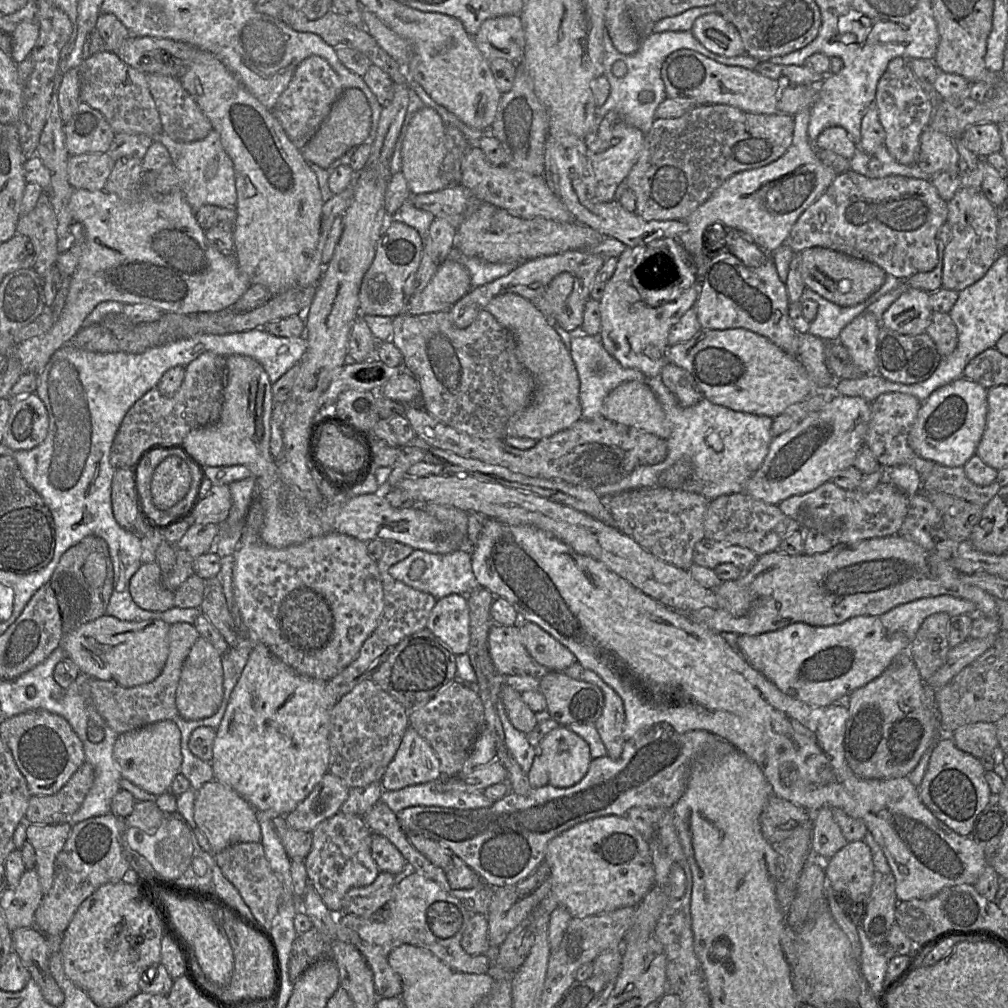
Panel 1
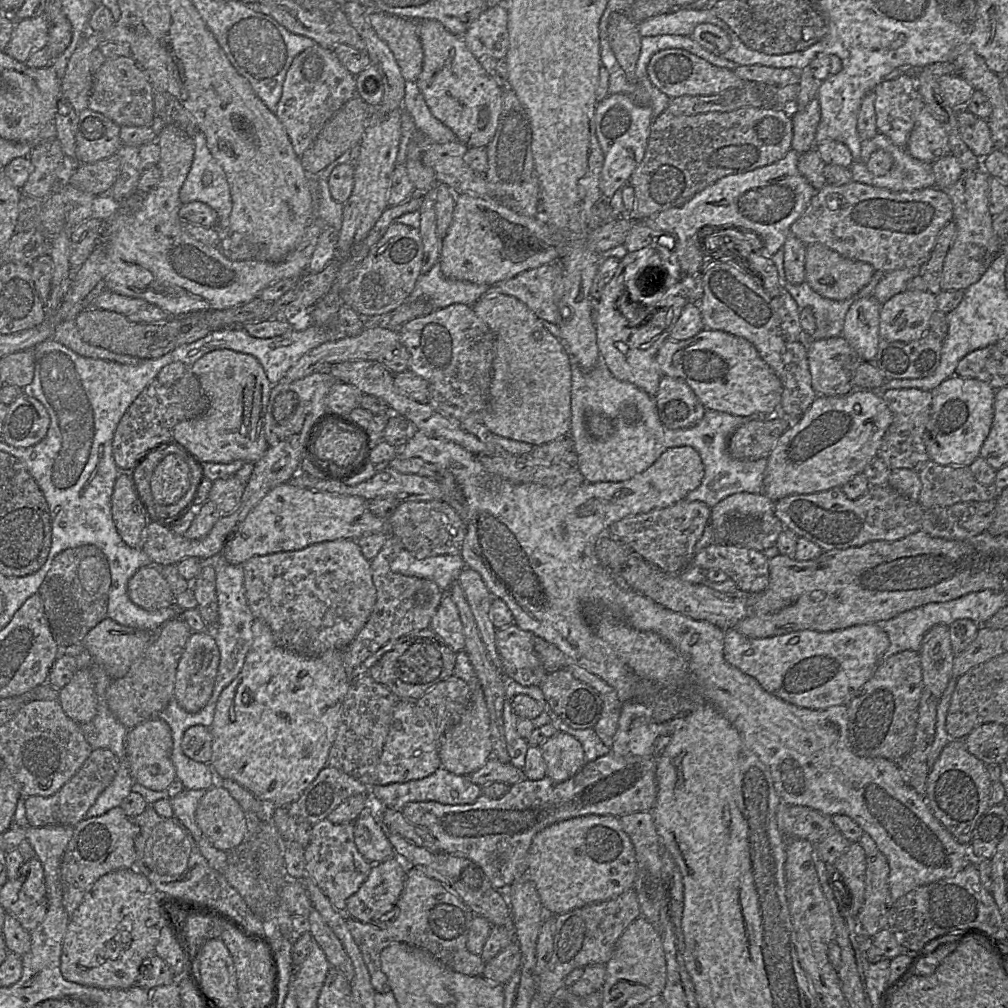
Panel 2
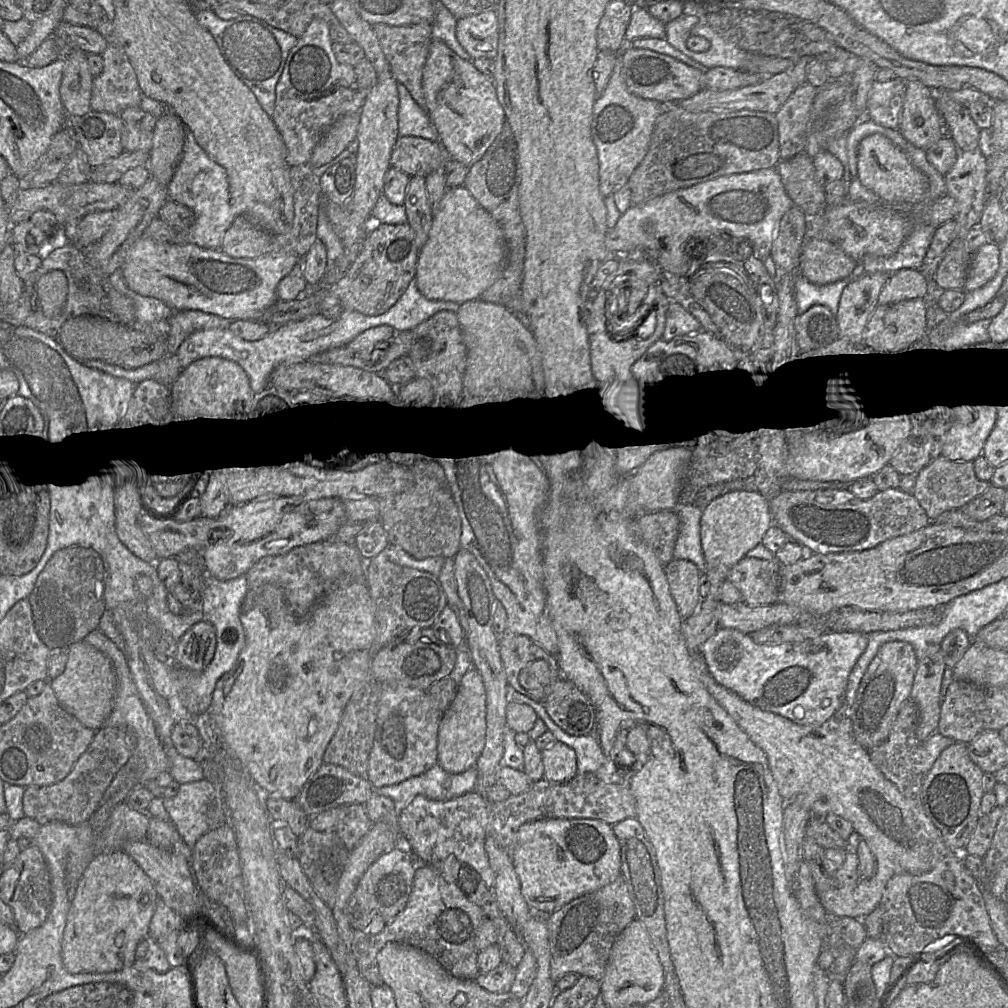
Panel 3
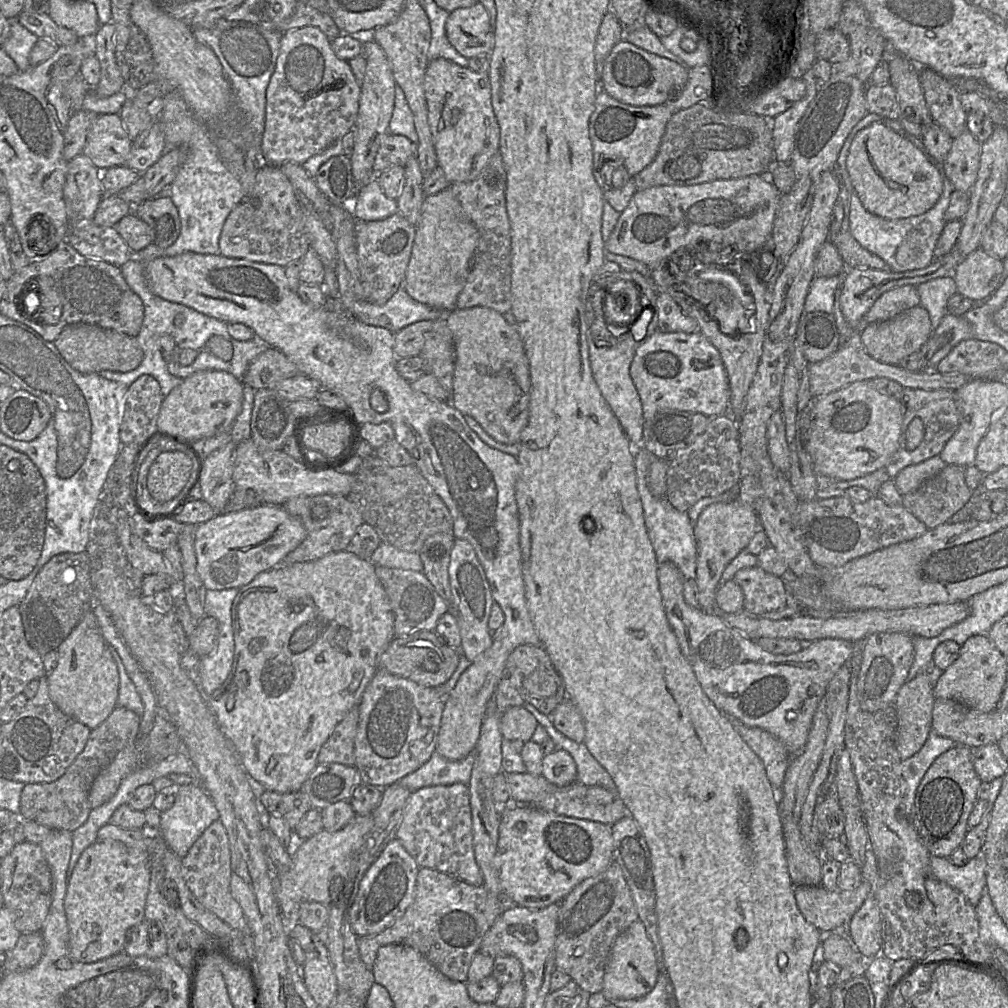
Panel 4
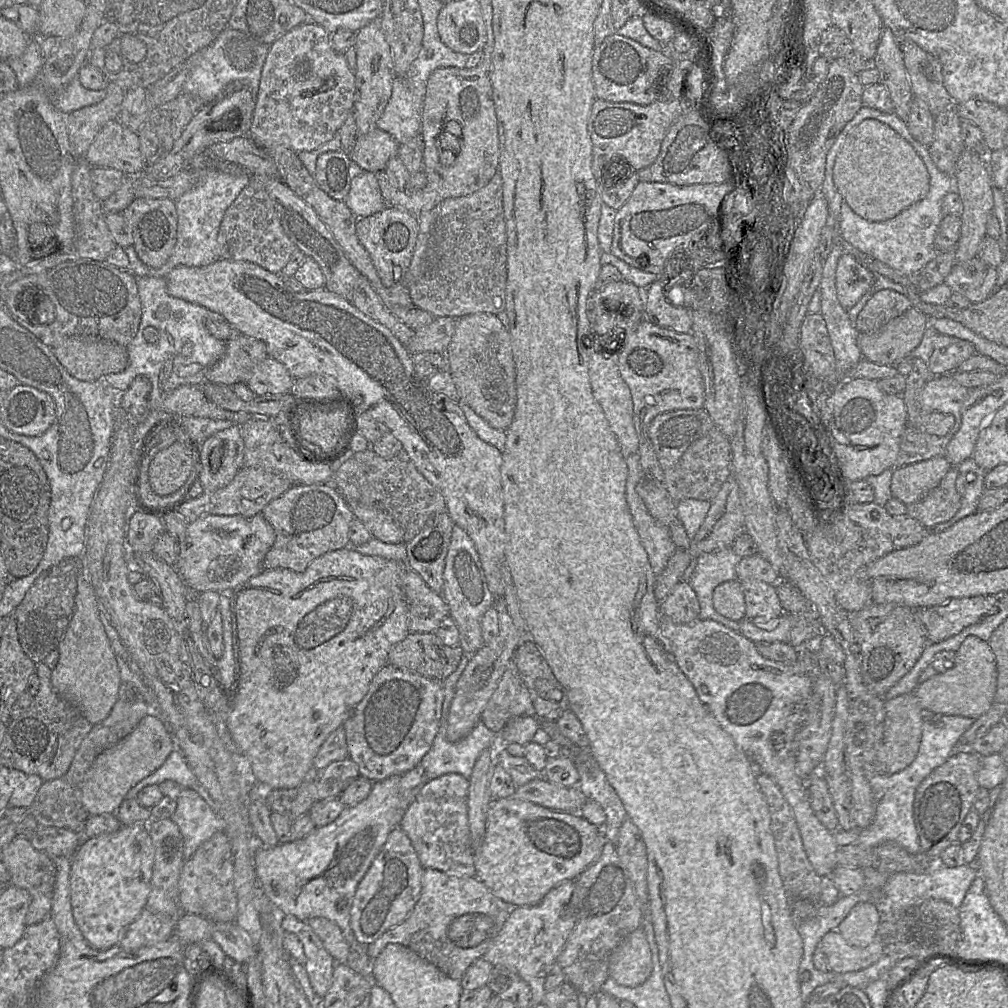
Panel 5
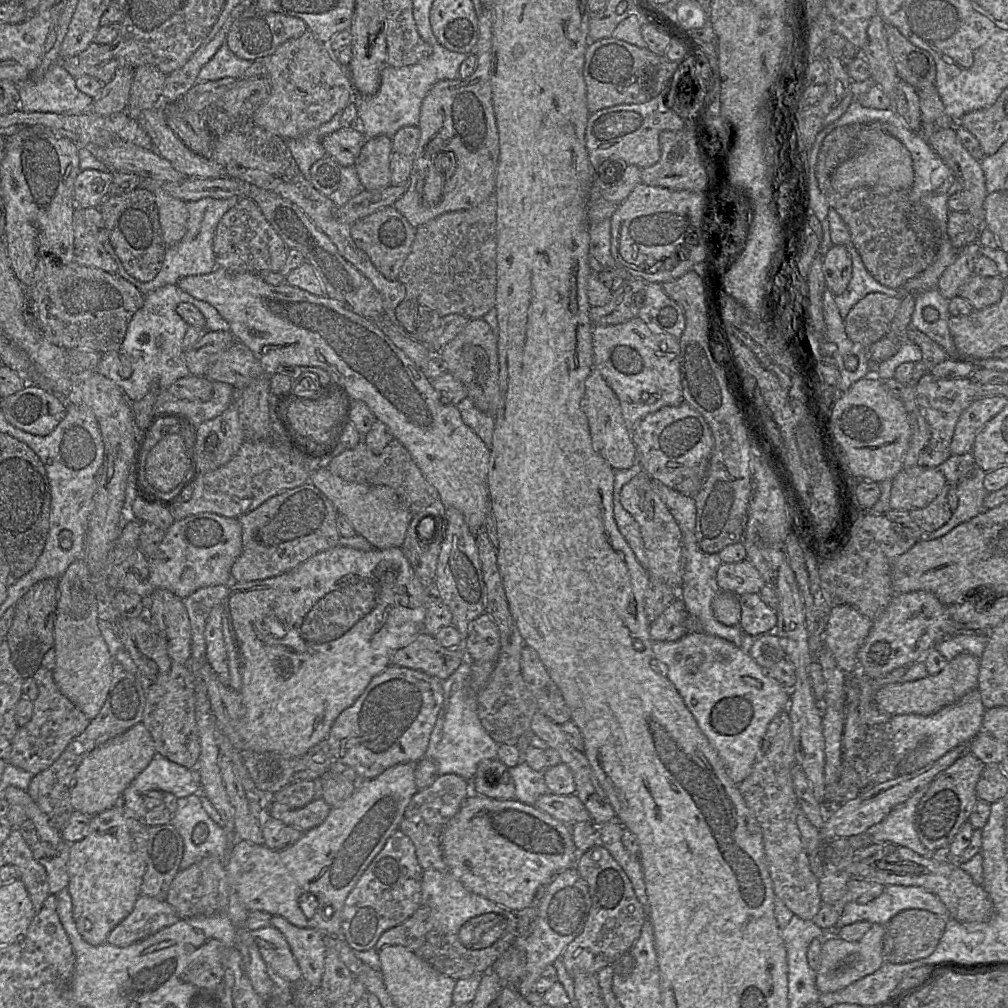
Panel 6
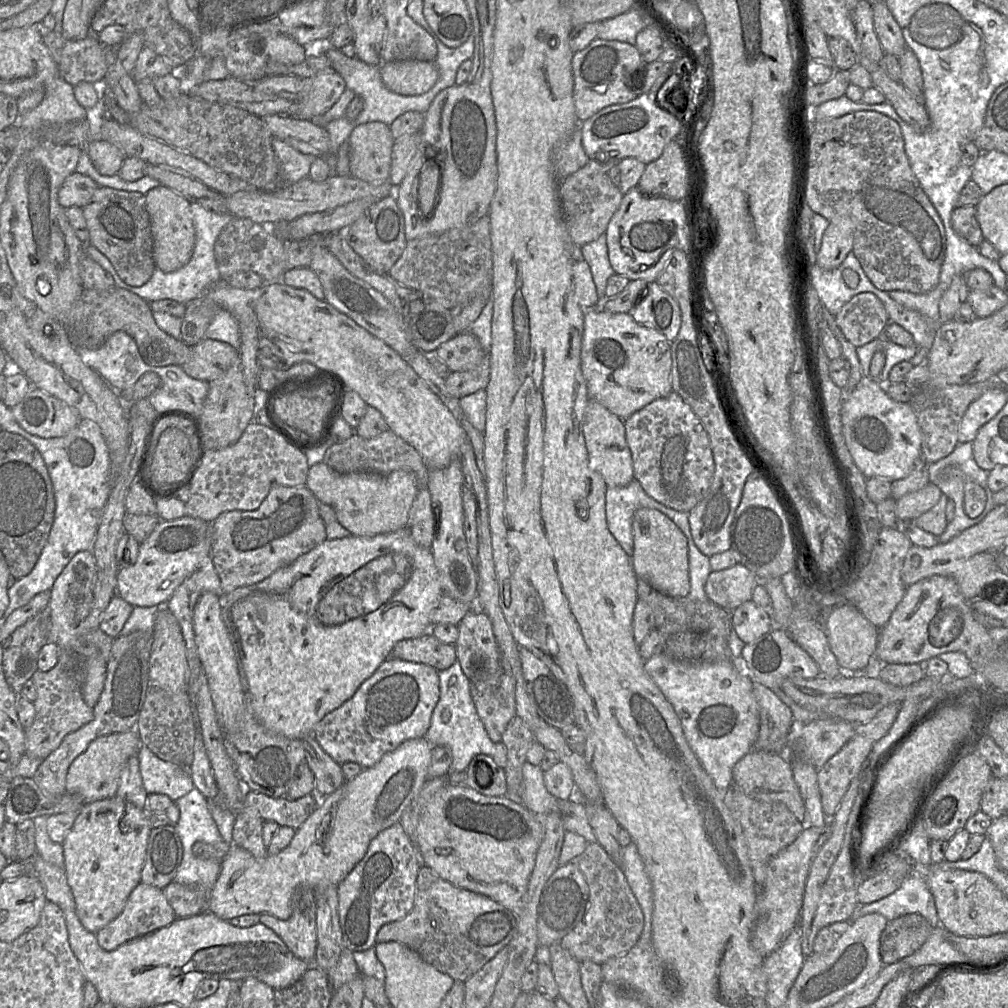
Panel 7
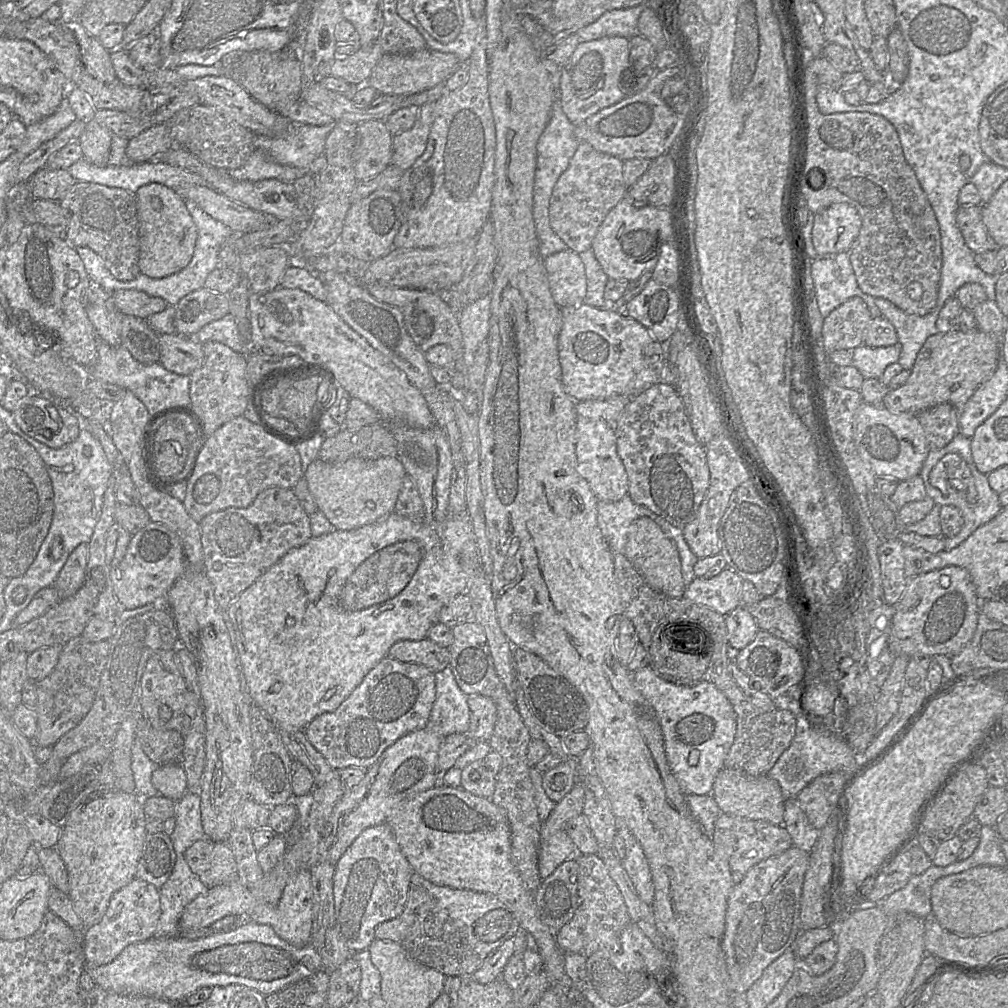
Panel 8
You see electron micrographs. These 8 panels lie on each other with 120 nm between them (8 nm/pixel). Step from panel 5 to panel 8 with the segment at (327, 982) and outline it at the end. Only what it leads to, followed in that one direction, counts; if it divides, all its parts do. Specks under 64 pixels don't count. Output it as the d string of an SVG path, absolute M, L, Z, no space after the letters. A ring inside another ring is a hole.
M302 869L289 880L276 906L269 904L255 906L249 915L249 920L269 925L280 938L289 944L303 947L311 942L312 908L311 874L309 869Z

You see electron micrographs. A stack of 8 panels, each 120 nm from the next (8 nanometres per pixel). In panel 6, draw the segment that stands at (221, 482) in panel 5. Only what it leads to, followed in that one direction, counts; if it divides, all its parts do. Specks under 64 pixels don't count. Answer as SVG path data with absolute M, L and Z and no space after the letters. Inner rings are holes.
M236 400L213 419L196 428L191 453L195 474L204 474L226 464L245 441Z

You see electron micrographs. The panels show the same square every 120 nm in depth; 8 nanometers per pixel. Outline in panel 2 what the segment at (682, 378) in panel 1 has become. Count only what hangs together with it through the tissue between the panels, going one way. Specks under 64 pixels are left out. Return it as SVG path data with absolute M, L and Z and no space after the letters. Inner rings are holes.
M665 375L661 376L654 399L660 421L671 430L695 426L706 411L685 381Z

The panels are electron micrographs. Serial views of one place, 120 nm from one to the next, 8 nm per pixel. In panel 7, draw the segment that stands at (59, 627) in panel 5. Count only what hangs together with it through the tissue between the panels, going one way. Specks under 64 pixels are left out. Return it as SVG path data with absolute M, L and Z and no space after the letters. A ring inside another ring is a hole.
M48 606L16 628L2 643L3 670L14 693L20 694L26 681L38 670L41 648L48 643L51 617Z

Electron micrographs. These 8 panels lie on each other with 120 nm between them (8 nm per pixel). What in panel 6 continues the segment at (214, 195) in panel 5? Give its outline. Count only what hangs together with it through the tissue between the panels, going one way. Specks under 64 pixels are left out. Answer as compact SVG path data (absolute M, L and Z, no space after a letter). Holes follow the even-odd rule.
M238 197L226 199L202 198L197 201L185 202L188 220L187 231L184 237L176 244L167 247L162 266L154 279L149 282L140 282L130 276L124 269L117 255L112 255L117 264L116 274L133 284L143 295L146 295L167 284L176 285L186 276L209 274L216 269L216 261L213 253L214 235L217 225L223 215L238 202Z

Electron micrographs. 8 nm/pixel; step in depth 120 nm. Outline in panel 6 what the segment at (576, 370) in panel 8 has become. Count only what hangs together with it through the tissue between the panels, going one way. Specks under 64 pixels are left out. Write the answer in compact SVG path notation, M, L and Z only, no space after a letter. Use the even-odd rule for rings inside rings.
M634 318L623 324L594 326L593 350L594 367L619 398L630 431L647 415L684 402L678 338L663 331L654 331L639 318Z

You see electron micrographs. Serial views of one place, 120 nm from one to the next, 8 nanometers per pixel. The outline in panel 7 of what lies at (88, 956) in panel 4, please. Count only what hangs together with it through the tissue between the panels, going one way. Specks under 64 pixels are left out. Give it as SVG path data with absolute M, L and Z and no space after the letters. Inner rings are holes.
M117 795L82 804L62 847L64 869L75 901L75 912L87 931L96 934L124 909L130 893L141 881L149 834L148 813Z

